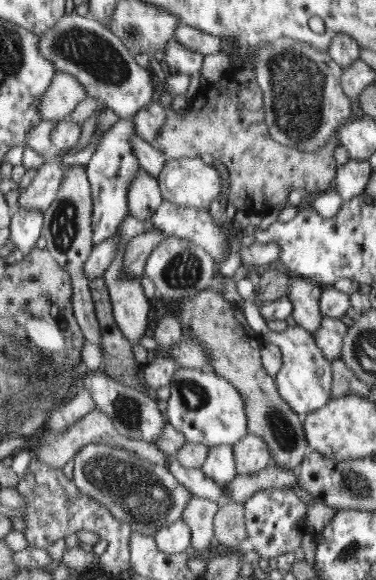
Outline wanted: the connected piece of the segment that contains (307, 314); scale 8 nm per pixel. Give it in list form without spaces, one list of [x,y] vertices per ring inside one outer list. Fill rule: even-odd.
[[[294,275],[288,282],[286,295],[289,295],[293,303],[293,319],[297,326],[304,327],[309,333],[315,333],[321,326],[321,309],[319,309],[319,298],[322,286],[315,285],[311,280]]]

